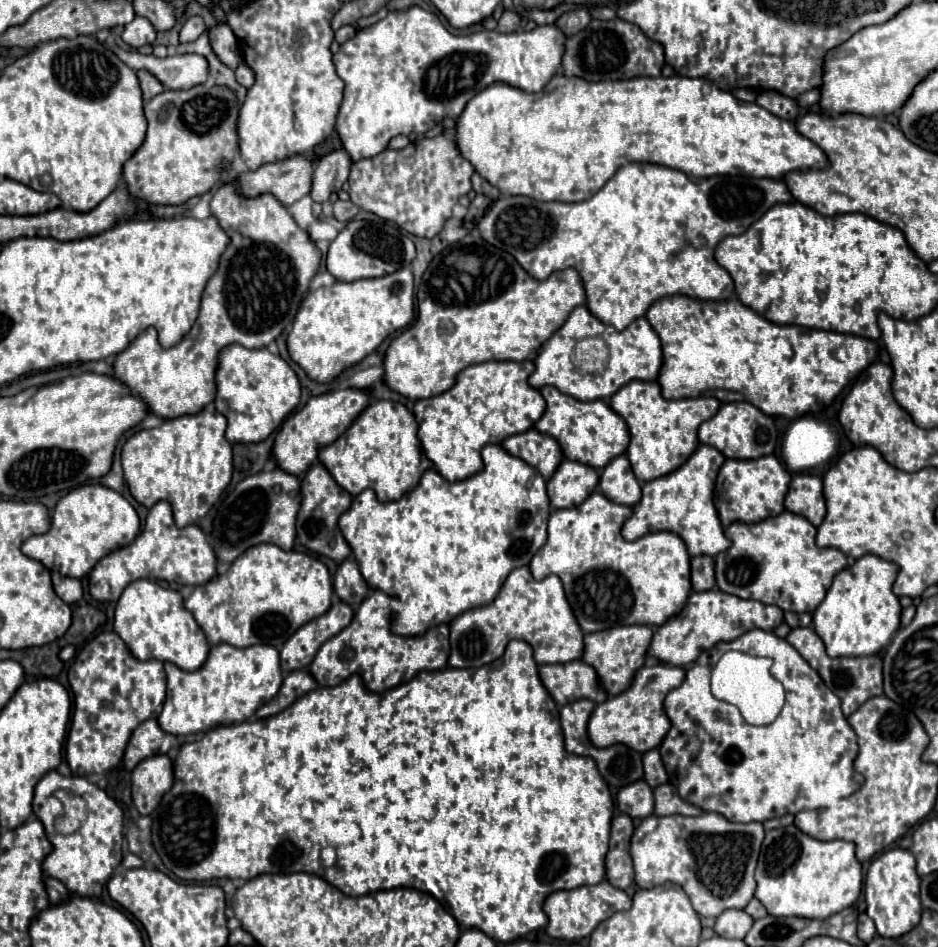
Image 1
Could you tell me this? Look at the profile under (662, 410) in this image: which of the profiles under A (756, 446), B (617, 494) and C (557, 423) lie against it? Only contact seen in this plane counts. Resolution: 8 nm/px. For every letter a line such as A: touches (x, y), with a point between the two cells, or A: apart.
A: touches (705, 421)
B: touches (632, 469)
C: touches (625, 423)

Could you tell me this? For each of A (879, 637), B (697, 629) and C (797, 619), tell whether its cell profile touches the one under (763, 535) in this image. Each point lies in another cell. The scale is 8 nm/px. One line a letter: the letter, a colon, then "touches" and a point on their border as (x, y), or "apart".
A: touches (829, 587)
B: touches (740, 597)
C: touches (797, 611)

